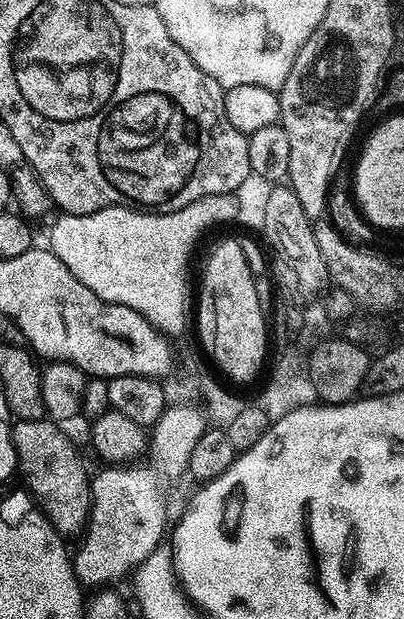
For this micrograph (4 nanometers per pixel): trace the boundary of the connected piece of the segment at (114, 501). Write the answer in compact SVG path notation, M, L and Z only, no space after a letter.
M165 406L162 417L150 429L150 456L152 464L149 467L141 465L108 465L91 476L92 511L88 514L88 526L82 532L79 540L80 552L75 552L74 566L76 577L88 589L100 589L105 585L112 585L115 579L127 576L135 570L137 564L148 556L156 546L161 544L160 537L164 533L164 526L168 523L168 507L164 504L164 478L167 475L184 475L188 469L190 449L202 437L200 423L197 422L195 412L175 411L172 406Z

